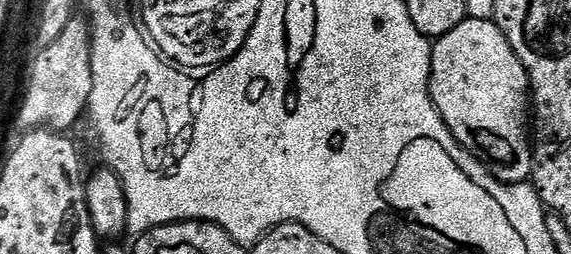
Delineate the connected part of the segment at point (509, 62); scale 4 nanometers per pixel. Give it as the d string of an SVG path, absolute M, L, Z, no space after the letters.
M467 19L432 45L430 94L434 106L452 135L471 155L482 162L490 174L504 185L521 185L531 180L534 171L532 148L532 90L530 76L516 55L512 43L493 21Z

